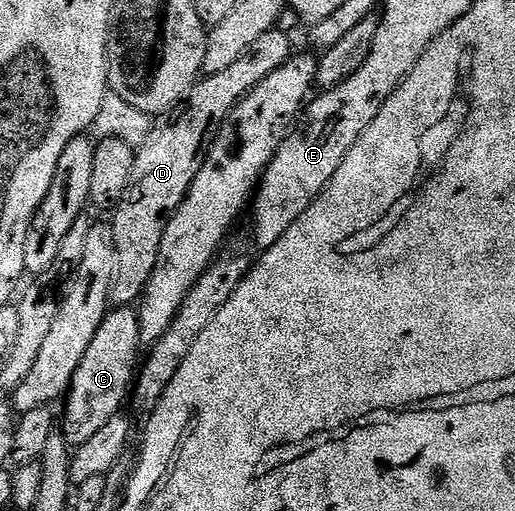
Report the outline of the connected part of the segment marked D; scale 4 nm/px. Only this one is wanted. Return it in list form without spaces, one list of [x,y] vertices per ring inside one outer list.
[[[277,27],[266,31],[266,35],[260,36],[238,58],[238,63],[226,67],[226,71],[218,71],[218,75],[197,81],[179,105],[153,120],[150,135],[146,135],[144,142],[136,149],[130,183],[110,218],[116,244],[116,274],[108,296],[113,306],[128,307],[139,302],[156,266],[156,256],[168,221],[184,202],[198,175],[212,121],[222,123],[226,120],[228,114],[239,105],[241,97],[262,83],[266,75],[278,71],[293,56],[292,41],[282,30]]]

